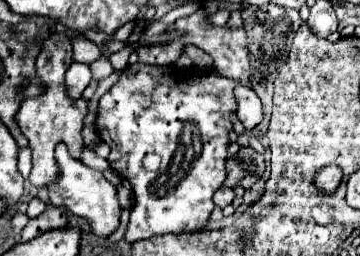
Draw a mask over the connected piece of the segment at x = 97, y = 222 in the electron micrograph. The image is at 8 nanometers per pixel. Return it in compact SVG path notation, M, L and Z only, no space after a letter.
M64 143L56 147L56 161L60 165L60 175L58 175L58 181L48 189L50 203L56 207L66 207L72 215L86 219L94 235L98 237L112 235L120 225L120 205L118 205L116 187L108 183L100 171L94 171L86 167L82 161L76 161L74 157L70 157Z

